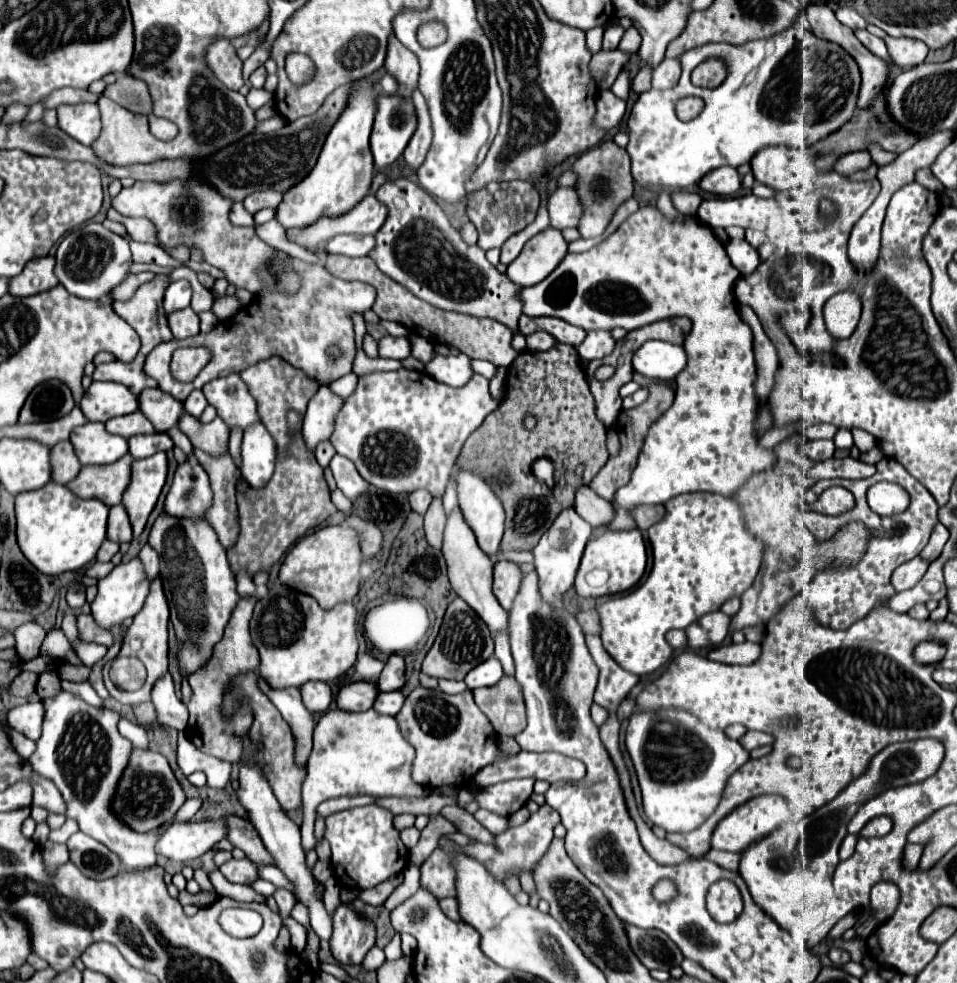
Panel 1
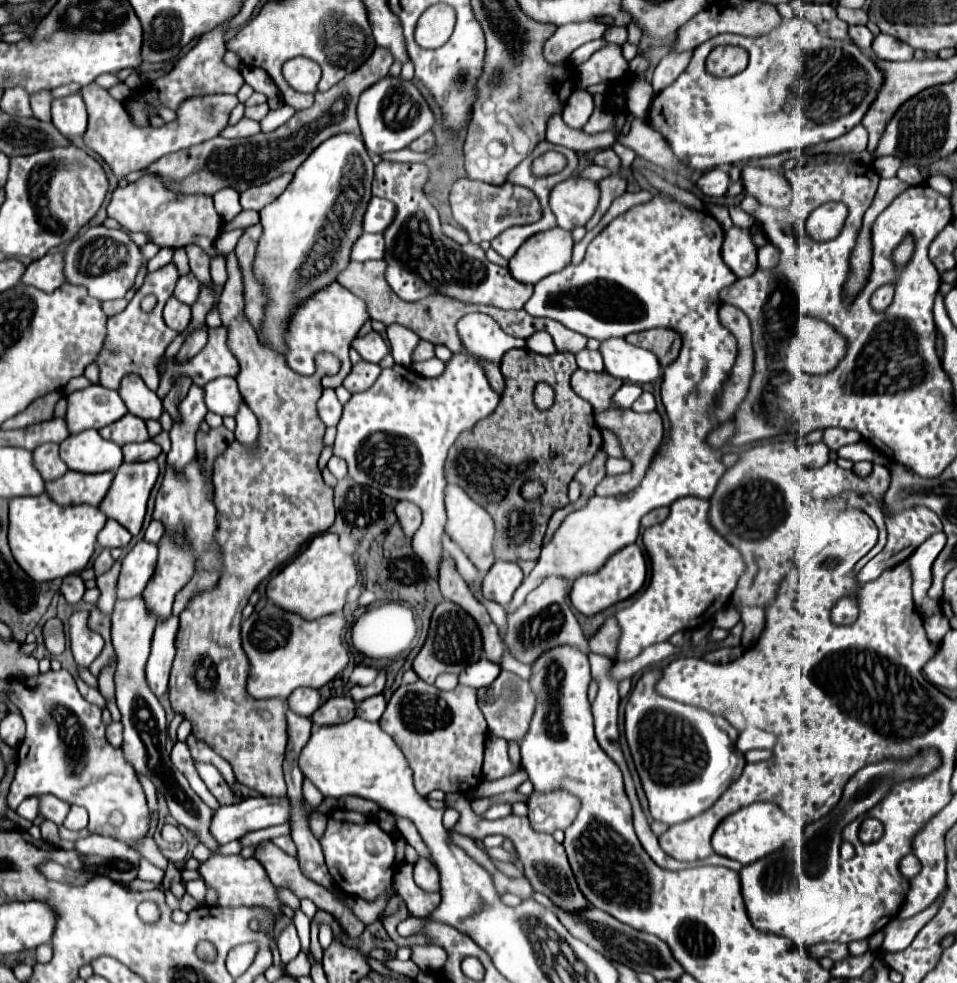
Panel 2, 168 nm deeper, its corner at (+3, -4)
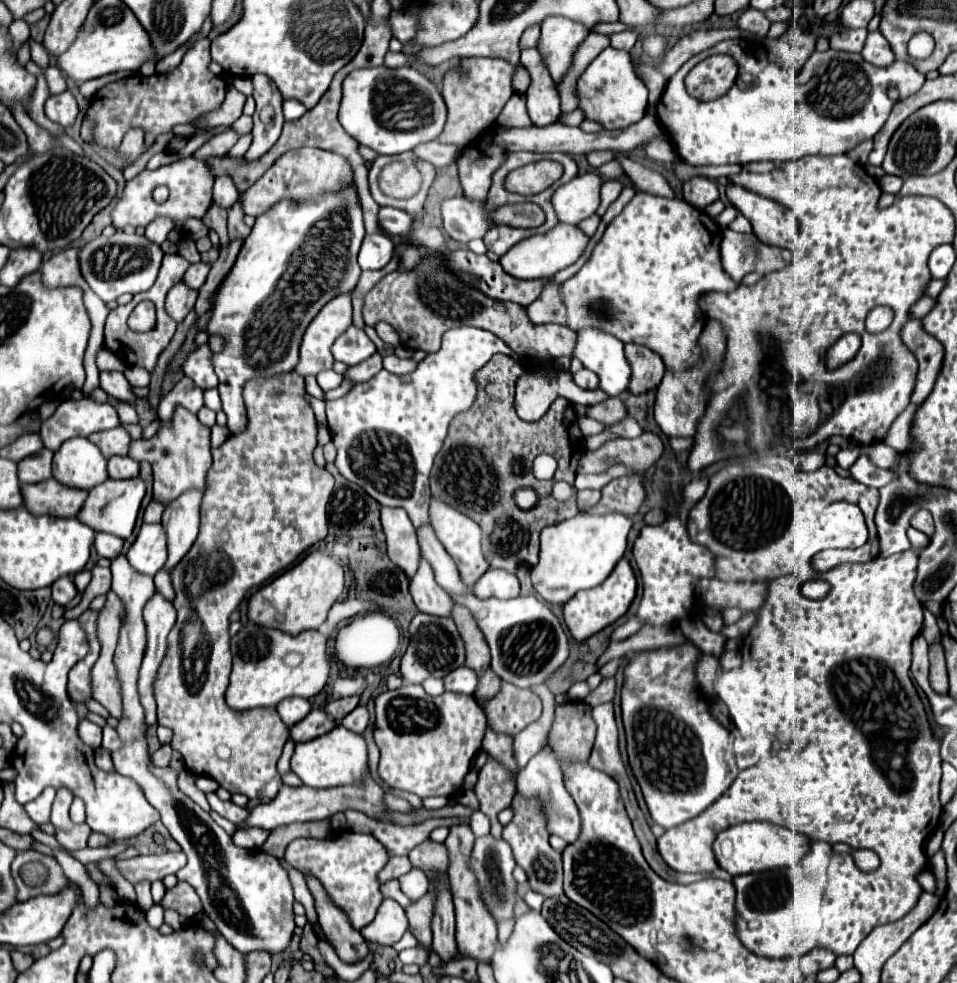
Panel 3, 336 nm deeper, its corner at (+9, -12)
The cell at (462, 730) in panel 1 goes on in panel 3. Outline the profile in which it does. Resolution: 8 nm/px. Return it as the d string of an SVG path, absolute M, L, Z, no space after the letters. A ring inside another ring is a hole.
M406 684L398 690L388 690L376 698L376 730L374 740L380 748L378 776L392 788L402 788L426 796L454 796L470 770L474 756L480 752L482 736L486 730L486 716L476 700L468 694L444 692L440 696L428 696L422 686Z

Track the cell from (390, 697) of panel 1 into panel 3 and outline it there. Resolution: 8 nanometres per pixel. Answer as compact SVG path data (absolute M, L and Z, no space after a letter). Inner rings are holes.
M358 706L354 708L344 720L342 720L342 726L346 726L348 730L356 732L356 734L362 734L368 726L368 710L364 706Z

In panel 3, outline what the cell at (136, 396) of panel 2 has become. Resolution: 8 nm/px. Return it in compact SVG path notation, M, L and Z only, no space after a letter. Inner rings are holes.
M100 372L100 388L110 396L124 402L134 402L134 394L130 392L130 382L122 372Z

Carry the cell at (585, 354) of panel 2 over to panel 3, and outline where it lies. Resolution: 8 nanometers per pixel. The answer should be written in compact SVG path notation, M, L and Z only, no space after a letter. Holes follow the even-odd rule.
M582 368L580 372L574 374L574 382L580 386L580 388L586 388L586 390L596 390L598 388L598 376L586 368Z

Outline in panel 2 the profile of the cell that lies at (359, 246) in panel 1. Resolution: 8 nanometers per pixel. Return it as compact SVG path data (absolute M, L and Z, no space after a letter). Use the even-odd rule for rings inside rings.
M362 234L350 252L350 260L366 262L366 260L380 260L384 256L384 238L382 234Z

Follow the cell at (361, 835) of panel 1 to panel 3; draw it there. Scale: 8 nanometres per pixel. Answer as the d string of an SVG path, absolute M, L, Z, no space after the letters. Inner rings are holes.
M342 830L326 840L296 838L288 844L284 860L304 876L318 878L330 902L346 912L352 928L360 930L370 924L370 920L374 920L374 914L382 902L376 874L388 862L388 850L374 836Z

